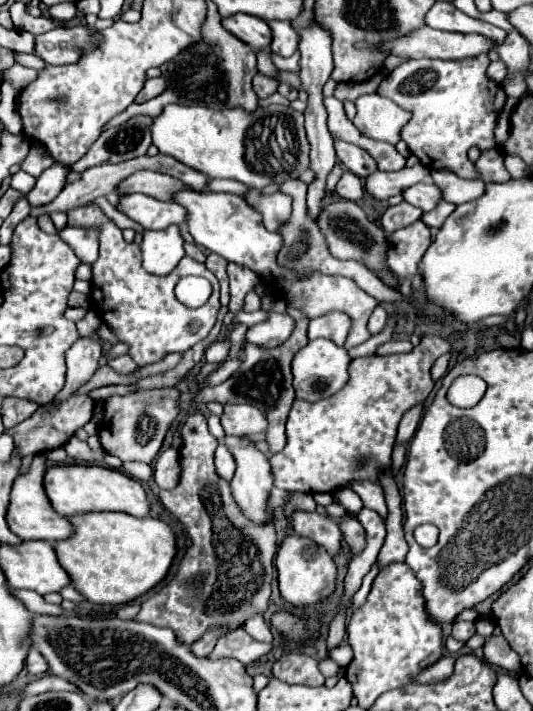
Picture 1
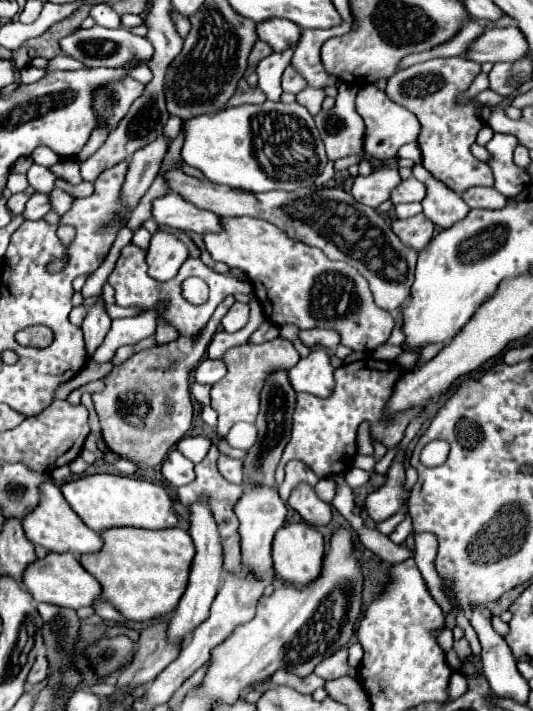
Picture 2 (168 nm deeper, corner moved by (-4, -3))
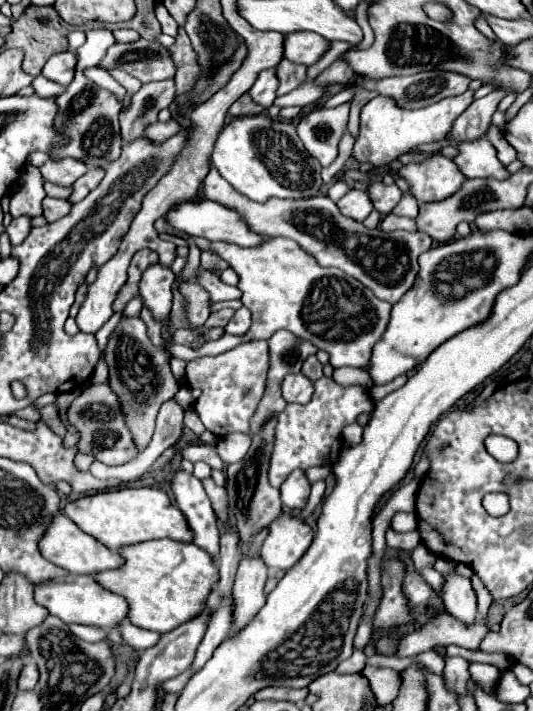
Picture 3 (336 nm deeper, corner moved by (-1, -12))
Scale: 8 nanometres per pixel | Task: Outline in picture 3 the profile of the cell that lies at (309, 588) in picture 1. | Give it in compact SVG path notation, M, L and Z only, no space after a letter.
M281 512L269 526L269 534L263 540L261 546L261 558L269 568L281 568L281 570L289 570L291 566L295 566L299 562L299 558L307 552L307 548L313 542L313 530L299 518Z

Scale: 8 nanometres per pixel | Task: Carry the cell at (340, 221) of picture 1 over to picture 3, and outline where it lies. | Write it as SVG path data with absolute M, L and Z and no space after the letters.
M209 170L203 180L203 198L225 204L243 214L249 222L251 230L263 236L285 236L295 240L301 248L313 254L321 266L335 266L353 278L357 278L363 286L373 290L373 294L381 300L395 304L411 286L419 272L417 258L425 250L431 248L433 240L425 232L383 232L381 228L365 228L361 222L345 218L337 204L327 196L303 198L303 200L277 200L271 198L265 204L257 204L241 196L215 172Z

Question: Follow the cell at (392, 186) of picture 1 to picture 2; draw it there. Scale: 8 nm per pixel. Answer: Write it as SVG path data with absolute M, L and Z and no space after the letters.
M384 165L368 177L358 175L352 185L352 195L362 205L376 209L380 203L390 199L390 193L394 191L394 187L398 187L400 181L402 181L402 177L400 177L398 169Z

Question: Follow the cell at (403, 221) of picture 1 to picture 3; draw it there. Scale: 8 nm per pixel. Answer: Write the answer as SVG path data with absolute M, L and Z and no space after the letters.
M403 192L403 200L393 208L393 212L399 214L399 216L415 218L417 216L417 208L419 208L419 202L415 200L415 196L409 194L409 192Z

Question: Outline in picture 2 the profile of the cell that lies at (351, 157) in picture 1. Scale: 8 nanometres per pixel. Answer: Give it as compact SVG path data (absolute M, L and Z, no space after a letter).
M340 83L338 87L338 97L336 97L336 105L330 109L330 111L320 111L318 115L314 115L314 121L316 121L316 129L320 131L320 137L326 145L326 153L328 153L328 159L330 161L336 161L336 159L342 159L342 157L350 157L350 155L358 155L358 175L370 175L374 171L372 163L366 159L366 153L364 153L364 121L362 117L356 113L354 109L354 97L356 97L356 87L352 85L344 85Z

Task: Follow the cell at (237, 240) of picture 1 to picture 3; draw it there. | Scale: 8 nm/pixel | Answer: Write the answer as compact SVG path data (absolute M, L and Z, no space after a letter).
M196 238L201 250L215 250L237 274L237 288L243 292L241 302L253 314L253 324L243 336L224 333L216 341L209 341L198 350L173 344L169 352L186 362L203 356L217 355L233 349L247 340L269 340L279 328L291 330L297 338L309 340L319 350L329 352L329 362L333 368L339 366L357 366L363 368L369 364L371 348L383 336L391 304L373 296L373 292L363 286L353 276L345 274L339 268L323 268L319 262L299 248L295 240L289 238L269 238L265 244L255 248L243 248L223 242L207 242L205 238Z

